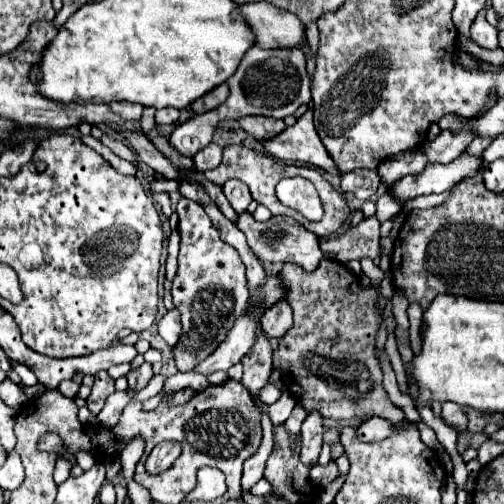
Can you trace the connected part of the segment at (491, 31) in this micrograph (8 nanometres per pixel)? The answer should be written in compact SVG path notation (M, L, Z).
M480 12L480 16L476 16L472 24L472 40L488 50L498 48L498 30L486 22L484 12Z

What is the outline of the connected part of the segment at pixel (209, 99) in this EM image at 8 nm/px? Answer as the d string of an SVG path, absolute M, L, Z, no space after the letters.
M220 84L220 86L214 88L212 92L204 94L200 100L192 102L190 108L192 108L196 114L204 114L204 112L210 112L210 110L218 108L220 104L224 104L226 98L228 98L228 84Z

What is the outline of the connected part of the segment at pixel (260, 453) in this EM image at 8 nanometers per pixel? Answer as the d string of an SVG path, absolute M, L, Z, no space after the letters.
M262 412L262 442L260 442L260 448L256 450L254 456L250 456L244 462L242 488L246 492L264 476L264 466L266 466L270 452L272 452L272 422L270 422L270 416L266 412Z

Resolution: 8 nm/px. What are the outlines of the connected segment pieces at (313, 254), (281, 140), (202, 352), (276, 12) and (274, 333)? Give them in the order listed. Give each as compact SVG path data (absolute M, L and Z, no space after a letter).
M244 212L238 216L238 228L246 234L248 246L254 250L258 260L262 262L292 262L300 264L304 270L316 270L324 252L320 250L320 238L314 232L308 232L304 226L296 226L294 222L256 222L250 212Z
M308 110L294 126L286 128L280 136L262 142L262 146L278 160L284 162L306 162L312 166L318 166L330 174L338 174L336 162L326 152L324 144L320 142L314 122L312 122L312 110Z
M180 198L176 204L178 212L178 232L180 232L180 254L178 254L178 272L172 280L172 298L174 306L180 310L182 336L172 348L172 356L178 372L188 372L196 368L210 352L224 340L232 320L244 312L248 300L248 286L244 264L238 252L220 240L220 234L212 228L208 214L200 204Z
M270 2L244 4L236 12L242 12L256 34L256 46L260 48L304 48L306 32L304 24L292 14Z
M288 302L276 304L276 308L264 312L262 330L268 338L282 338L292 328L292 310Z

